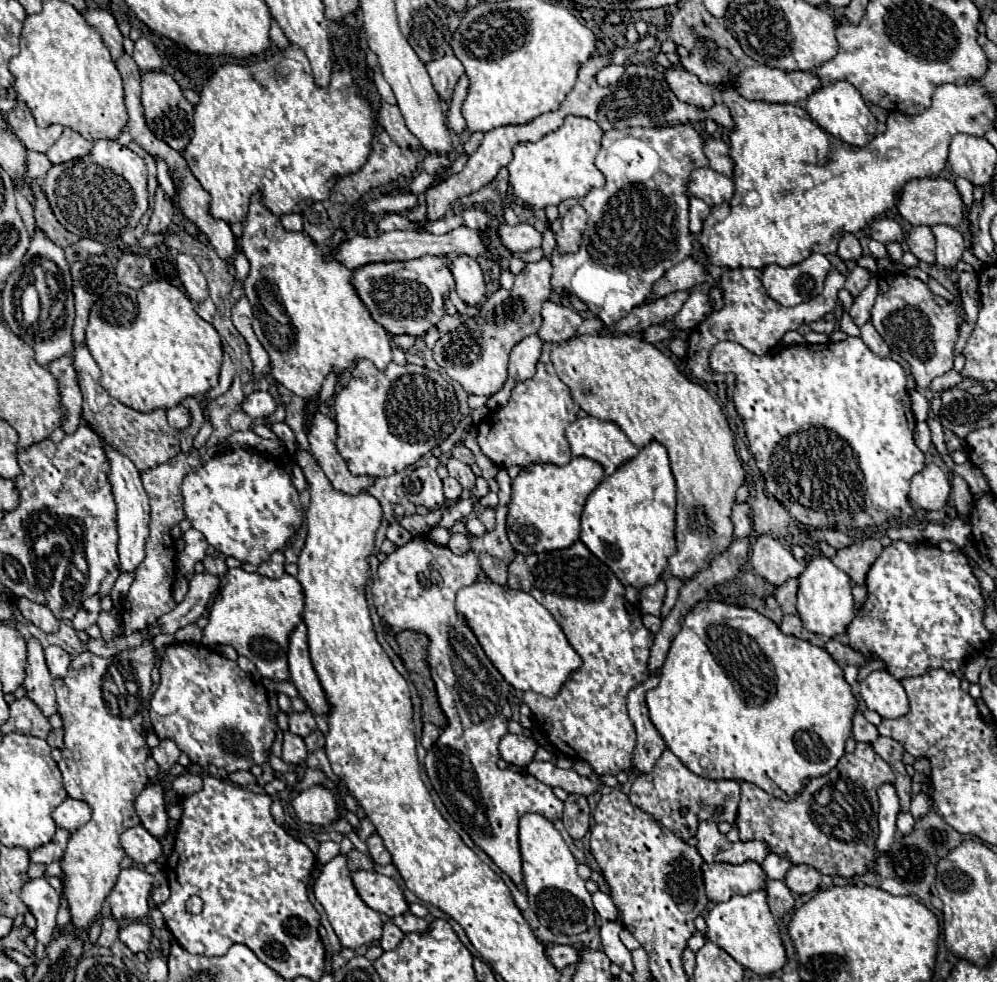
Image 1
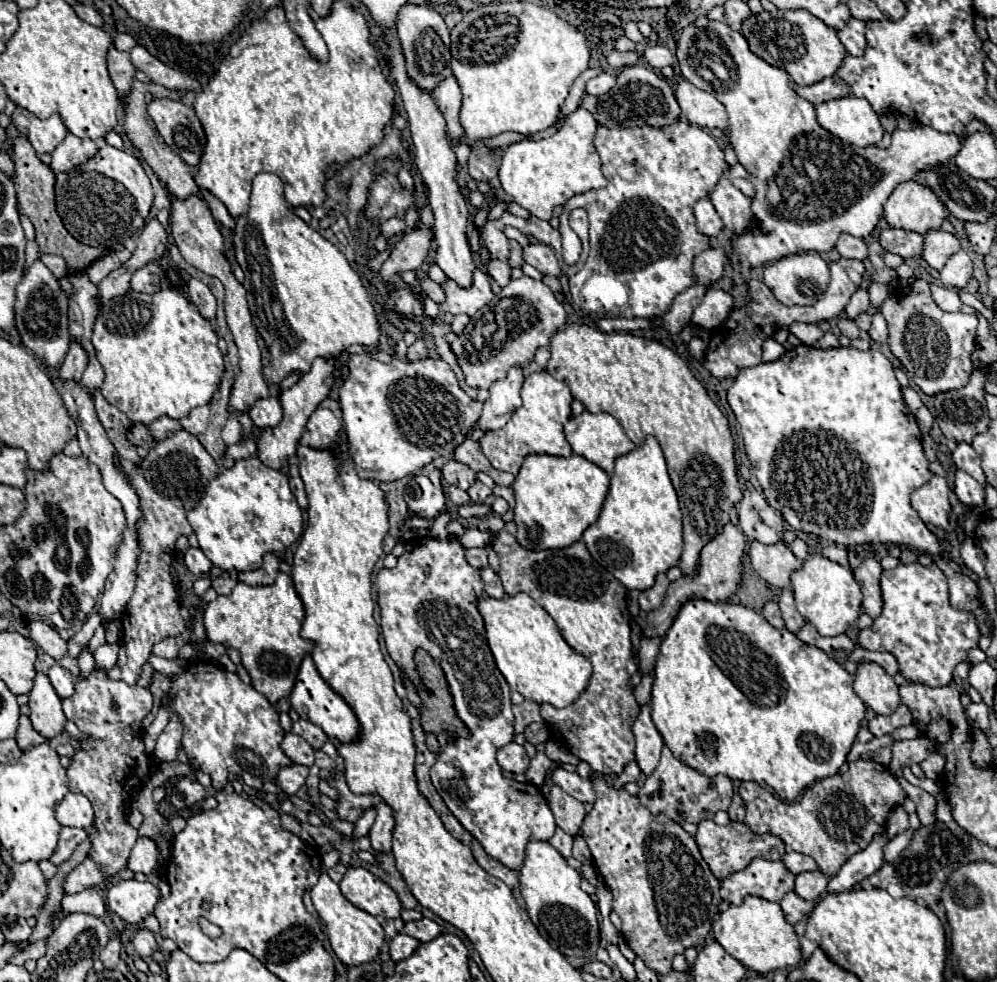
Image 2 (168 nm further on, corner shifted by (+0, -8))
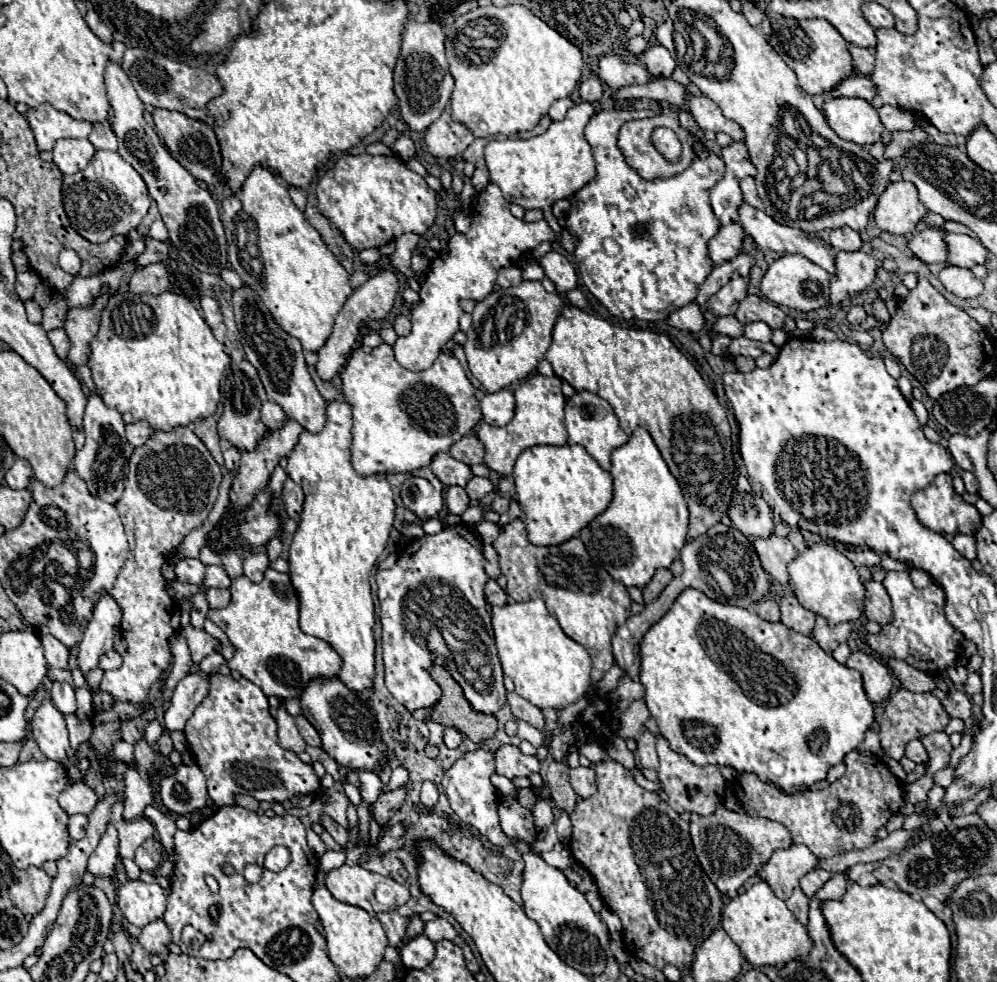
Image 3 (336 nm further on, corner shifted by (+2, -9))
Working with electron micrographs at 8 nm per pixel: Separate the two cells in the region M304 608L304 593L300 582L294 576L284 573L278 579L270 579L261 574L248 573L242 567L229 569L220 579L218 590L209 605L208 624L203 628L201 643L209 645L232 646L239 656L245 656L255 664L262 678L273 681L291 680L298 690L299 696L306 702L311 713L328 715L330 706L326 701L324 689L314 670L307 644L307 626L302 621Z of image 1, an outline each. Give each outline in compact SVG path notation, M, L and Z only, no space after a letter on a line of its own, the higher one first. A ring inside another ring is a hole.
M242 567L229 569L220 579L218 590L209 605L208 624L203 628L201 643L209 645L232 646L239 656L245 656L255 664L262 678L273 681L290 680L287 653L289 637L294 627L302 621L304 608L304 593L300 582L294 576L284 573L278 579L270 579L261 574L248 573Z
M301 621L289 637L287 662L290 680L311 713L328 715L330 706L314 670L307 644L307 626Z

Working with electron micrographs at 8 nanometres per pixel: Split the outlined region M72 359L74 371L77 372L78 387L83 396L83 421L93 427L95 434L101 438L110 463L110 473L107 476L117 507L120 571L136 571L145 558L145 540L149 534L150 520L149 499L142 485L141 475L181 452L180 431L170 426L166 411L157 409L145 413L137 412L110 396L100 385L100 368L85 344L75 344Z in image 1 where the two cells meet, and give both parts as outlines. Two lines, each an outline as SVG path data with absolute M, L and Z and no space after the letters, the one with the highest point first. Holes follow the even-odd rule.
M75 344L72 355L74 371L77 372L78 387L83 396L82 418L85 424L93 427L103 445L117 449L126 456L140 475L164 464L181 452L180 431L168 423L166 411L157 409L151 412L137 412L110 396L100 385L101 371L85 344Z
M103 445L103 447L110 463L110 473L107 473L107 476L115 498L115 507L117 507L116 519L119 536L117 552L120 571L121 573L136 571L145 558L145 540L149 534L150 505L148 495L142 485L141 475L134 464L126 456L122 456L117 449L110 448L109 445Z

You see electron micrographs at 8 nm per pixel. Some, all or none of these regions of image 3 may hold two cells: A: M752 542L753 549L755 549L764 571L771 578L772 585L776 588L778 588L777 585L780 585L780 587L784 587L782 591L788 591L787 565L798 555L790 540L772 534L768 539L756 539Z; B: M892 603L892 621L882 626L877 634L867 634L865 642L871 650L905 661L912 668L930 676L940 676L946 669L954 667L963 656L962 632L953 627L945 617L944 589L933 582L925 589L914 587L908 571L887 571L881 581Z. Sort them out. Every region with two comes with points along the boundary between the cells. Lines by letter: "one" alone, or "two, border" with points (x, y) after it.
A: one
B: one

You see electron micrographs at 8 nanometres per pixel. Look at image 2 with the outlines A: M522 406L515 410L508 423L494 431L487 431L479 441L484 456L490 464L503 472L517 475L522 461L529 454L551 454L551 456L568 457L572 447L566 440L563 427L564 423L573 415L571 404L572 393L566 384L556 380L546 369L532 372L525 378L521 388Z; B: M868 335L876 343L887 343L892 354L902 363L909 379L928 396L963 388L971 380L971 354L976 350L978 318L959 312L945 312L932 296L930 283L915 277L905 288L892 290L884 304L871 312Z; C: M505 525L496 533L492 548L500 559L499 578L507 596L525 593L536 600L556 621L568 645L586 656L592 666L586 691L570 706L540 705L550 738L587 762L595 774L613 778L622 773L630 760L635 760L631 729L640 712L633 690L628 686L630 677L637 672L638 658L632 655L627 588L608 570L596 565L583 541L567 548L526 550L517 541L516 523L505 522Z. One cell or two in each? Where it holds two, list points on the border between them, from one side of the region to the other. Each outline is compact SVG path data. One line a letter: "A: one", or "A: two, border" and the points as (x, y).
A: one
B: two, border (879, 309), (886, 320), (888, 330), (887, 342)
C: one

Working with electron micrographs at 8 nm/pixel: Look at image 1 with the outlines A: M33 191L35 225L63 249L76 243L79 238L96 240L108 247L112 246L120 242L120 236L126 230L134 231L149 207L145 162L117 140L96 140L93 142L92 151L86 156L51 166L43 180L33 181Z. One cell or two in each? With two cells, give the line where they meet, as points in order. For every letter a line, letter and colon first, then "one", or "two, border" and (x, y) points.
A: two, border (38, 182), (38, 187), (46, 198), (55, 219), (63, 227), (79, 237)

